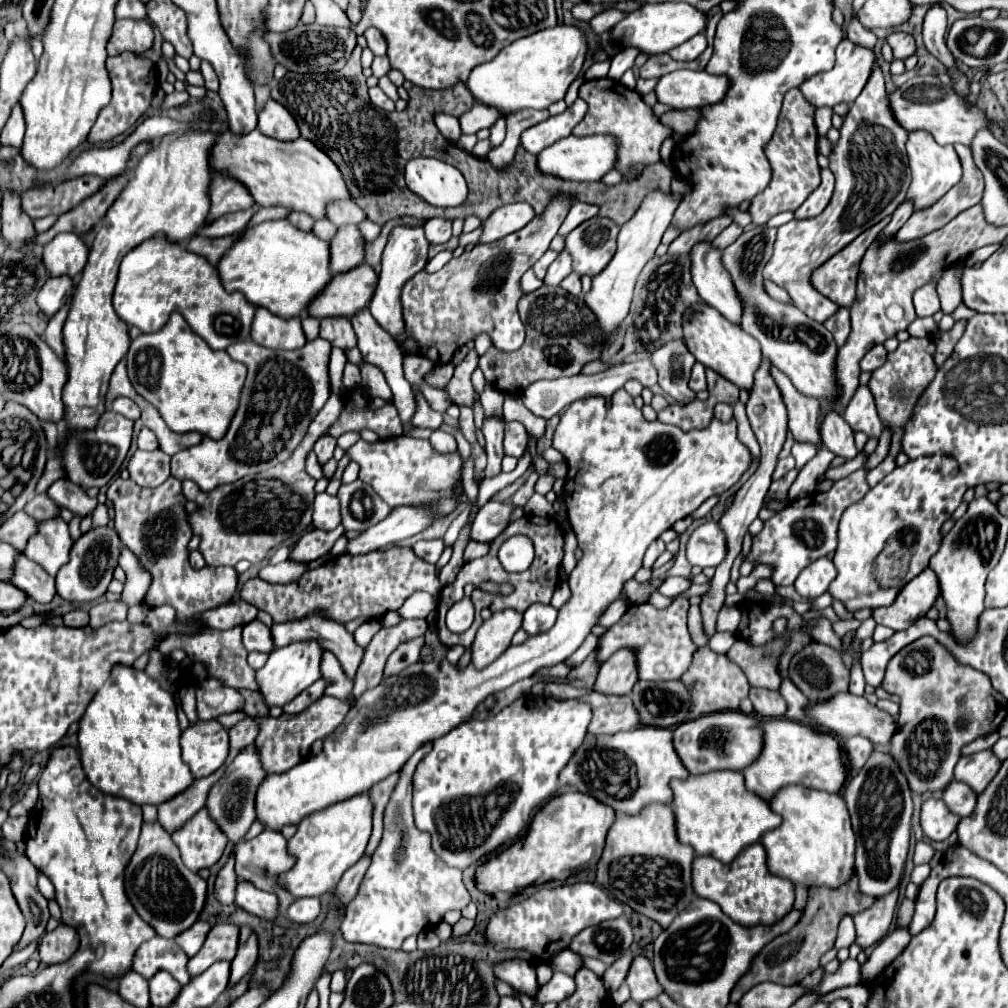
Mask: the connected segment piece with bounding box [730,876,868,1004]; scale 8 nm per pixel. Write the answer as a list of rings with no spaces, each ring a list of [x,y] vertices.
[[[856,876],[852,878],[852,882],[848,882],[848,886],[840,886],[840,890],[810,888],[808,904],[804,908],[804,916],[802,916],[800,924],[796,928],[792,928],[790,932],[774,938],[768,946],[764,946],[764,950],[754,958],[750,970],[732,988],[730,1002],[736,1004],[742,998],[742,994],[746,994],[752,986],[756,986],[760,982],[776,982],[776,984],[792,986],[792,984],[798,984],[804,976],[812,974],[820,966],[820,958],[828,950],[834,948],[836,928],[838,928],[840,918],[844,914],[854,916],[868,908],[868,898],[866,900],[864,898],[866,896],[856,892]]]

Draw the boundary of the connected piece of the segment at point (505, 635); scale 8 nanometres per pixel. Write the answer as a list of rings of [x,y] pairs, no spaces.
[[[514,610],[492,614],[492,618],[478,628],[476,640],[470,646],[474,668],[482,670],[492,664],[510,646],[510,640],[520,626],[522,616]]]

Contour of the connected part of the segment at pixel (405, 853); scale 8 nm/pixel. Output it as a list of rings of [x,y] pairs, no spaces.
[[[426,742],[420,746],[420,750],[416,750],[416,754],[412,754],[412,758],[404,764],[402,768],[402,778],[398,780],[392,798],[386,806],[384,812],[384,836],[380,846],[376,848],[374,856],[372,856],[372,866],[368,868],[358,894],[354,896],[354,900],[348,904],[348,912],[344,916],[344,922],[340,926],[340,932],[344,936],[346,942],[360,942],[360,944],[374,944],[380,948],[400,948],[402,940],[410,934],[418,934],[424,928],[430,928],[434,924],[438,924],[442,920],[442,916],[446,914],[446,910],[462,910],[468,902],[470,902],[470,894],[462,882],[462,872],[456,868],[446,866],[444,862],[440,862],[440,858],[436,858],[436,854],[430,848],[430,838],[428,834],[420,832],[414,826],[414,818],[412,818],[412,774],[416,764],[432,750],[432,742]]]

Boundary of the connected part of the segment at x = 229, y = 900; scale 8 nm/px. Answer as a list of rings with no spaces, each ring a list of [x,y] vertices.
[[[232,856],[228,858],[228,862],[222,866],[222,870],[218,872],[216,876],[216,882],[214,882],[214,896],[220,904],[226,904],[226,906],[232,906],[234,904],[234,890],[236,890],[236,882],[238,882],[238,876],[234,872],[234,860]]]

